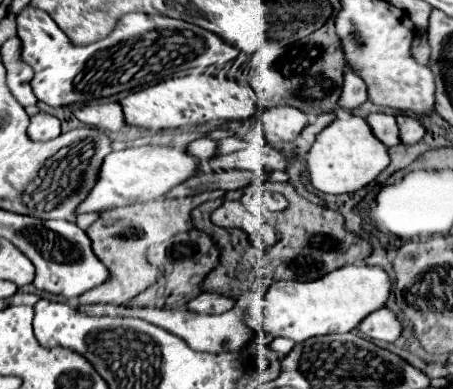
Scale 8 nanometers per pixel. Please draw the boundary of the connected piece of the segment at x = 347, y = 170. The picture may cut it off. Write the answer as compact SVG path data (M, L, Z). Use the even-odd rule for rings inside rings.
M349 115L337 117L329 123L315 139L309 155L307 155L307 169L311 175L311 185L323 193L353 193L369 185L387 165L389 165L387 147L373 135L371 127L363 117Z

